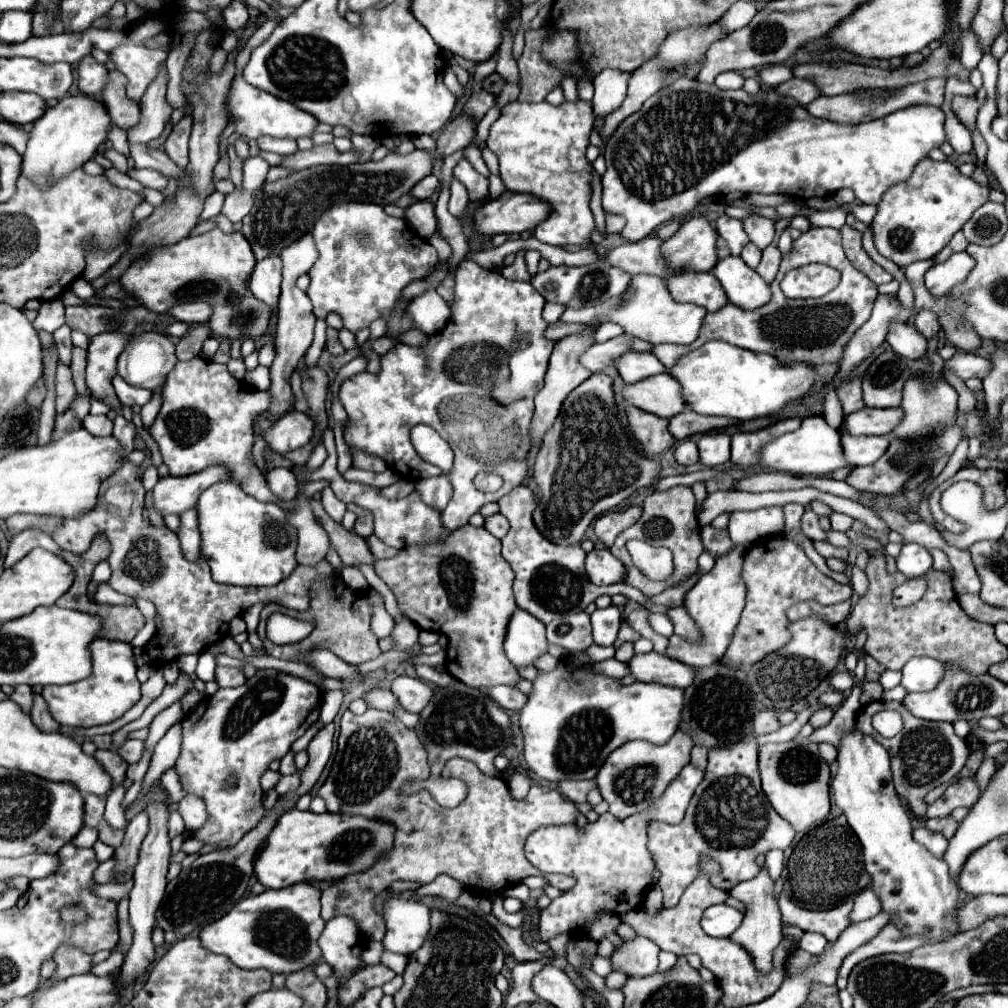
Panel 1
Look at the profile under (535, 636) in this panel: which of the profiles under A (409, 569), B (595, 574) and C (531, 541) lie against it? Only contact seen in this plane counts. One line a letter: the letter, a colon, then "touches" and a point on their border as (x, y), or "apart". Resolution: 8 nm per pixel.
A: touches (504, 639)
B: apart
C: touches (532, 615)

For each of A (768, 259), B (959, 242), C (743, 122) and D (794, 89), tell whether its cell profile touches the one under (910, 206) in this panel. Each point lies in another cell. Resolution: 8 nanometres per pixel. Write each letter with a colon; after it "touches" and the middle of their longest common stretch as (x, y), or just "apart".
A: apart
B: touches (947, 242)
C: touches (901, 180)
D: apart

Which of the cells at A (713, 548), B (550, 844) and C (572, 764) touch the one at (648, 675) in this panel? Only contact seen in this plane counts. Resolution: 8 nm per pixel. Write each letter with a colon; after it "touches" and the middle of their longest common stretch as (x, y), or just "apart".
A: apart
B: apart
C: touches (659, 683)

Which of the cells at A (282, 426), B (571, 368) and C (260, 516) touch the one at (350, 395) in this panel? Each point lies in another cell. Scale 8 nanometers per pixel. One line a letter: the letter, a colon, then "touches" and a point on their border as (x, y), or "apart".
A: apart
B: touches (543, 383)
C: apart

